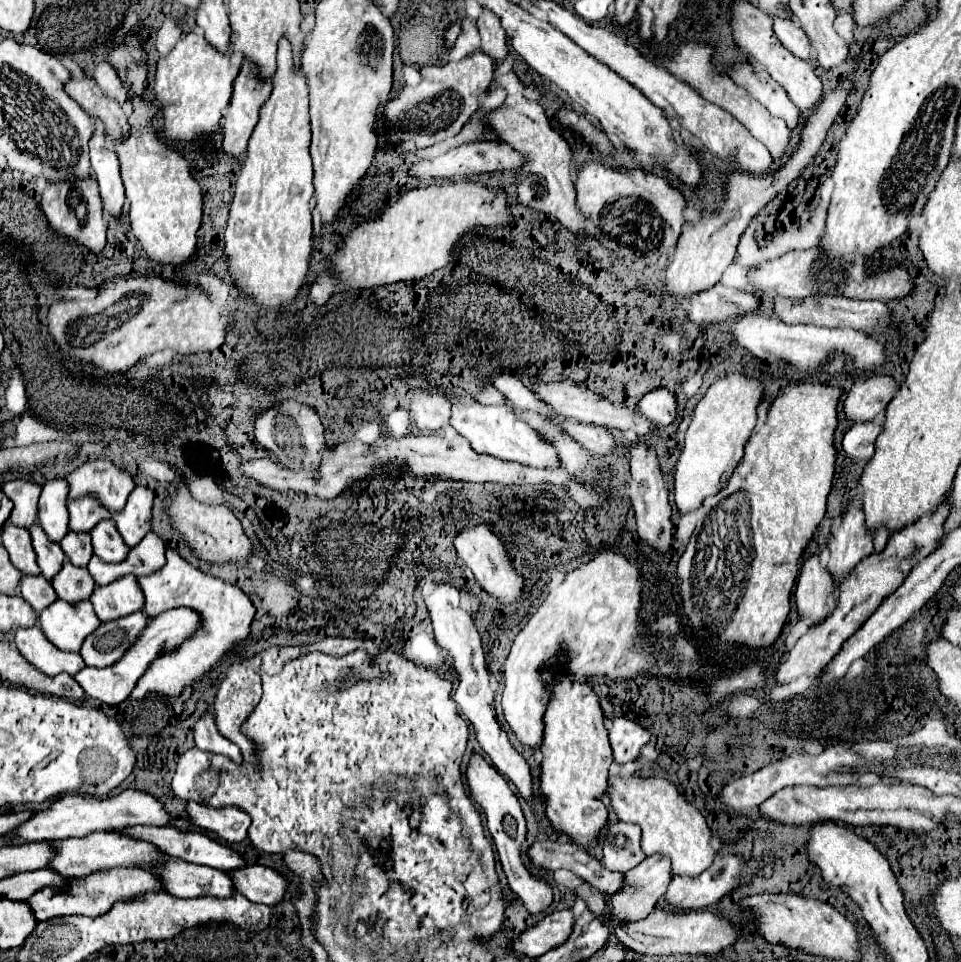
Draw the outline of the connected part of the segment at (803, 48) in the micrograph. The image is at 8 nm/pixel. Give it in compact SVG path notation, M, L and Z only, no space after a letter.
M787 16L787 18L773 18L773 30L779 36L779 40L793 52L797 58L803 58L805 62L811 62L811 42L805 36L805 32Z

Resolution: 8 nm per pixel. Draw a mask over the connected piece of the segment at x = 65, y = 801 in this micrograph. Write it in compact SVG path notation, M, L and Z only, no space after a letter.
M127 788L115 796L107 798L95 798L87 794L71 794L55 800L49 808L39 810L33 814L31 820L21 824L13 836L15 842L37 842L37 840L65 840L73 836L89 836L89 832L111 832L111 830L121 830L129 826L139 826L139 824L149 824L149 826L169 826L171 816L165 810L163 802L143 790Z

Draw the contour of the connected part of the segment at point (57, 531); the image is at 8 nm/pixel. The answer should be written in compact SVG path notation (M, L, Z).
M61 478L47 482L39 498L37 520L43 532L53 542L61 542L63 536L69 532L69 526L67 526L69 514L67 514L65 498L67 498L67 484Z

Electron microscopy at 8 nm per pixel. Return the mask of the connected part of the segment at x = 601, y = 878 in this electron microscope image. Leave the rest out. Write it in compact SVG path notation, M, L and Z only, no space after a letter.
M535 840L527 848L527 858L533 866L547 870L567 868L581 876L585 882L599 888L601 892L617 892L623 880L623 874L605 870L597 858L589 856L583 848L577 848L571 842Z

